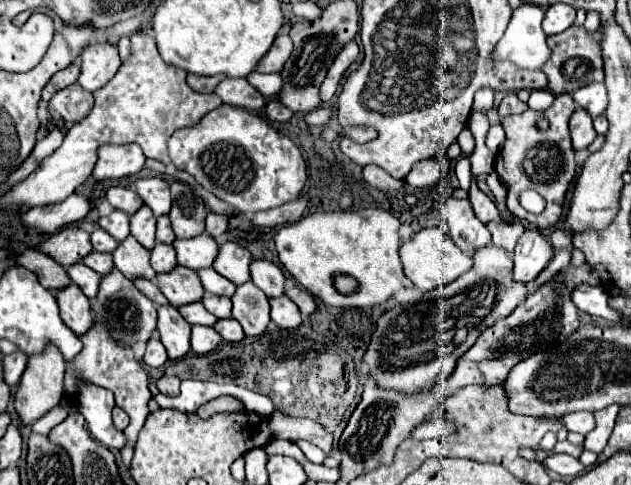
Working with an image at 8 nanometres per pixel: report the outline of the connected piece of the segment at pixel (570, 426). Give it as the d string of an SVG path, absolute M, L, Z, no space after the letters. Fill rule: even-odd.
M588 411L570 413L570 415L562 415L559 417L548 417L548 419L562 421L568 431L582 433L582 435L588 435L588 433L594 429L594 413L588 413Z

